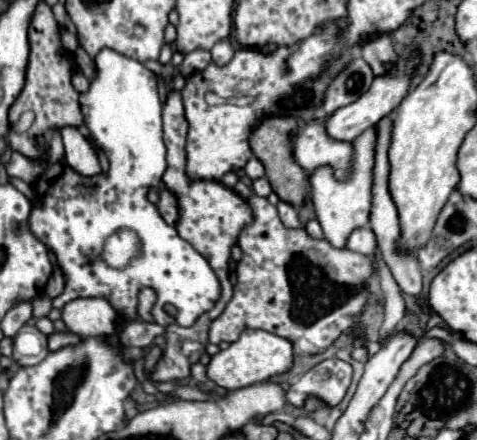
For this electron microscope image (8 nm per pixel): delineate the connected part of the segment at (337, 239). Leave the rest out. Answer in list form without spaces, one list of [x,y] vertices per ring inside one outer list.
[[[373,127],[367,129],[361,137],[357,137],[353,145],[355,145],[355,163],[353,173],[347,181],[337,181],[331,169],[317,169],[309,175],[311,201],[317,213],[317,221],[323,227],[325,239],[337,249],[343,249],[347,245],[347,239],[355,229],[369,225],[369,181],[371,181],[369,173],[373,169]]]

